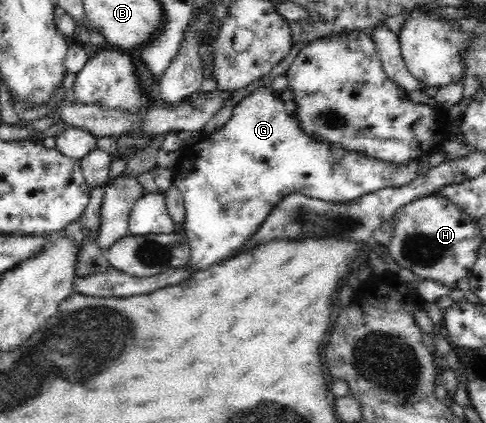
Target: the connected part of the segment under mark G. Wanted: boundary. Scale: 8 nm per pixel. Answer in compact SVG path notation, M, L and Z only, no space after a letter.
M271 86L254 89L242 98L233 106L223 128L213 134L213 142L199 140L189 144L182 150L181 160L181 165L174 173L174 185L183 195L186 212L180 232L190 246L189 264L193 264L193 268L199 271L222 263L237 253L257 232L270 210L287 194L299 191L320 201L345 203L382 188L409 184L424 172L419 159L401 164L383 162L364 153L349 152L339 145L311 138L299 126L295 115L287 113L284 103Z

